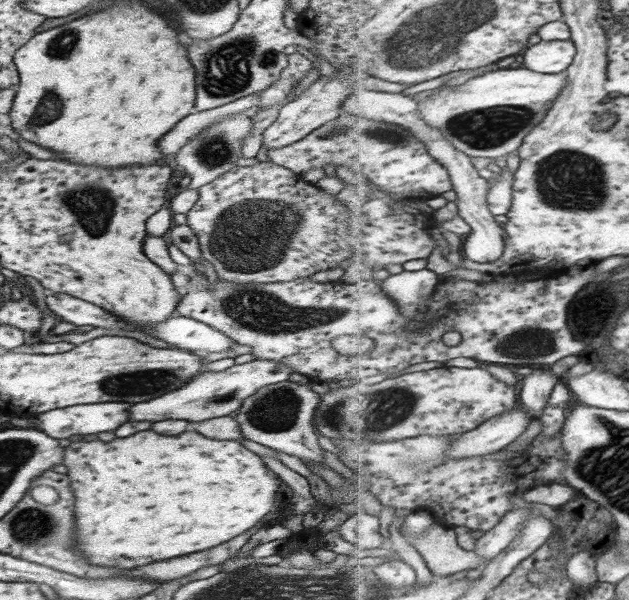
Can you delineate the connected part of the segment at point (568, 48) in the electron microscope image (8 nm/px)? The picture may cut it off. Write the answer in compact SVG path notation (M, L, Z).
M568 40L540 41L523 54L523 66L541 72L556 74L564 72L574 62L577 54L575 42Z

